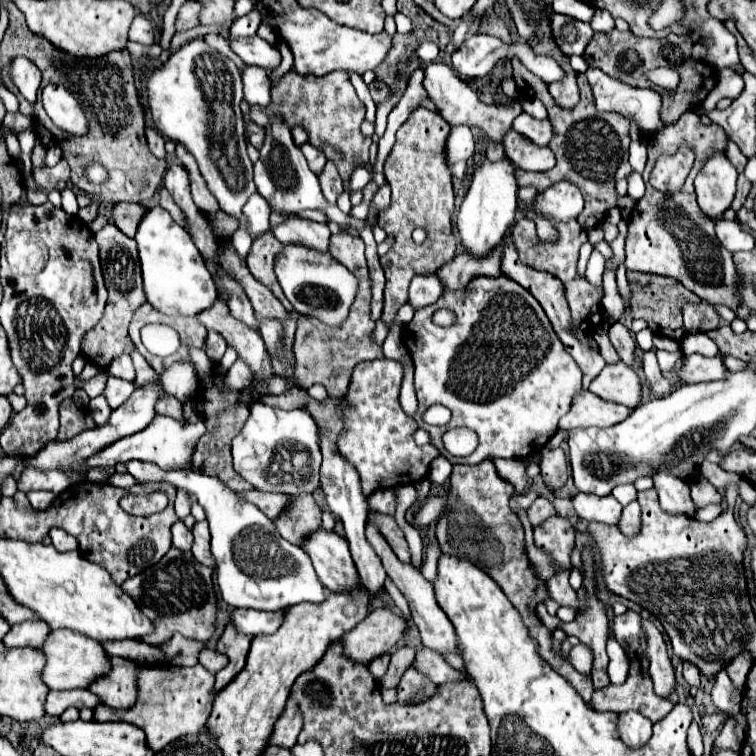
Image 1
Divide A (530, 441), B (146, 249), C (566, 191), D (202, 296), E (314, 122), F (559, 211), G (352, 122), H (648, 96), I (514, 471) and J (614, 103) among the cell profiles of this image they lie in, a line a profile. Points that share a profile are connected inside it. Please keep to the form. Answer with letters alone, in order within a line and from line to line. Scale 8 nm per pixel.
A
B D
C F
E G
H J
I

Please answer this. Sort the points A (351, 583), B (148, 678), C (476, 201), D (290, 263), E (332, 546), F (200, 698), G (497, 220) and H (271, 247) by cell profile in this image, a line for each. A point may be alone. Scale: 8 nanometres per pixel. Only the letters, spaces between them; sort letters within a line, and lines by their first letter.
A E
B F
C G
D
H

